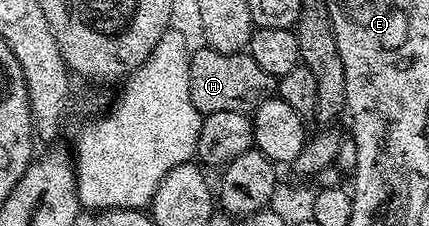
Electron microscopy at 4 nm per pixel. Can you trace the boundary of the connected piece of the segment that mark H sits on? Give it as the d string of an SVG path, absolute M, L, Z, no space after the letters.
M208 48L194 49L191 60L191 104L201 115L215 112L239 112L252 115L268 98L274 97L275 79L263 72L247 52L224 54Z

